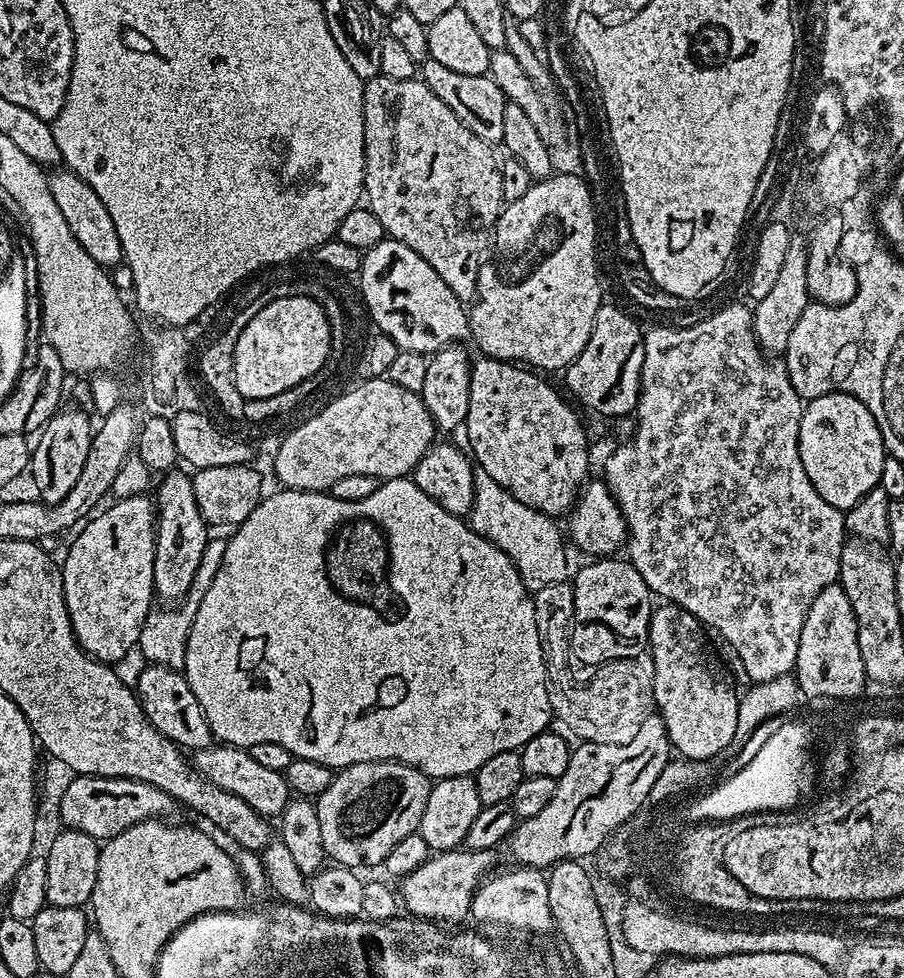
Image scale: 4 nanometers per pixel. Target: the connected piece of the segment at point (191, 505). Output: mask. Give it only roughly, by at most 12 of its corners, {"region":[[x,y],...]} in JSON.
{"region":[[163,473],[155,595],[180,602],[210,537],[192,476]]}

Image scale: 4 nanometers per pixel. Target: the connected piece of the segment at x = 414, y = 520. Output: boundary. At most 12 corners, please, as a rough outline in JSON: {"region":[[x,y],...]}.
{"region":[[411,478],[265,495],[183,668],[217,741],[472,776],[533,593]]}

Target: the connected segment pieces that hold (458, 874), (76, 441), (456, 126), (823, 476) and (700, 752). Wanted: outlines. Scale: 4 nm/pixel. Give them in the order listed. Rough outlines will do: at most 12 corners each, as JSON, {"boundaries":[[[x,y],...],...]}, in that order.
{"boundaries":[[[495,851],[429,855],[398,888],[413,917],[468,920]],[[67,406],[30,452],[35,495],[50,505],[74,490],[94,424]],[[423,79],[364,81],[364,196],[465,306],[506,203]],[[858,398],[807,401],[800,461],[830,506],[879,485],[884,439]],[[694,614],[650,618],[654,708],[683,759],[736,740],[740,696]]]}

